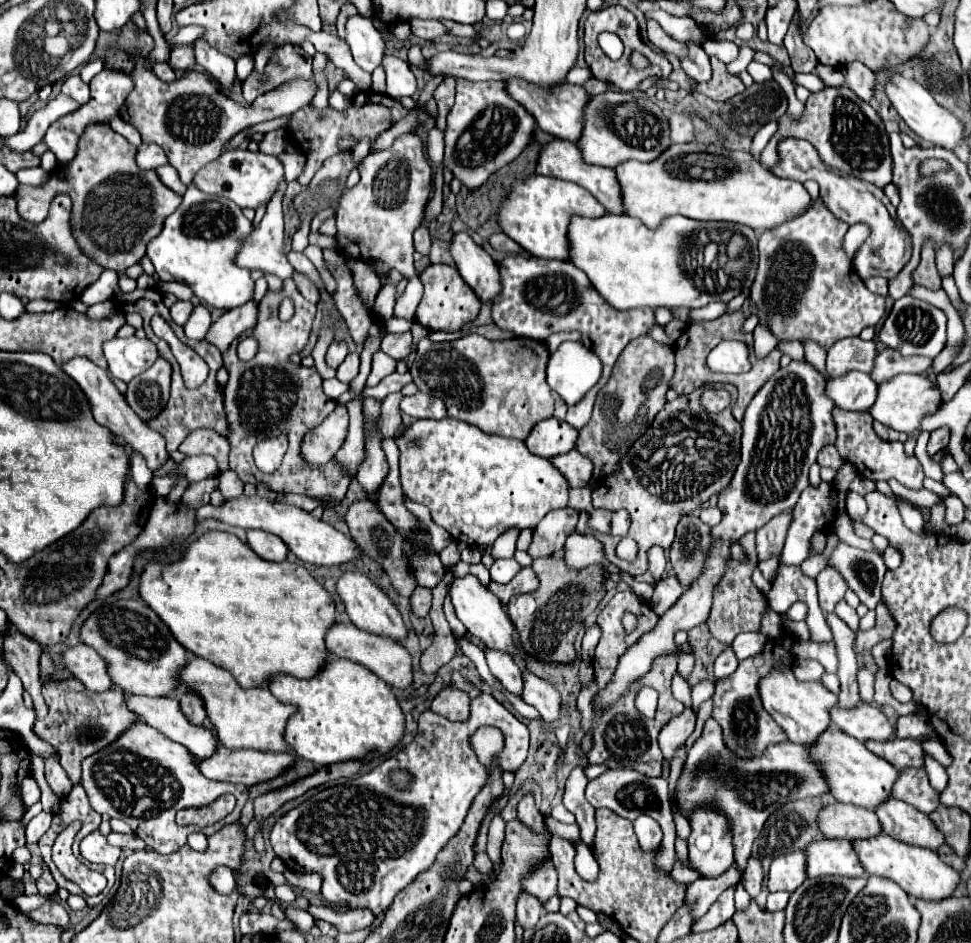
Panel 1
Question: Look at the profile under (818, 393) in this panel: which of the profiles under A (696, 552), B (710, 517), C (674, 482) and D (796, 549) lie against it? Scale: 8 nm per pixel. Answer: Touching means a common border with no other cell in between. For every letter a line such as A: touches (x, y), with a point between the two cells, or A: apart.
A: touches (704, 560)
B: touches (719, 519)
C: touches (739, 459)
D: touches (799, 495)

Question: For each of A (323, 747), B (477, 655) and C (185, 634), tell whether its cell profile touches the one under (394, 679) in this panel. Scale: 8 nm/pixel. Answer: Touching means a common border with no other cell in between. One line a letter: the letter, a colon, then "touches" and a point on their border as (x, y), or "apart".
A: touches (365, 668)
B: apart
C: touches (326, 640)

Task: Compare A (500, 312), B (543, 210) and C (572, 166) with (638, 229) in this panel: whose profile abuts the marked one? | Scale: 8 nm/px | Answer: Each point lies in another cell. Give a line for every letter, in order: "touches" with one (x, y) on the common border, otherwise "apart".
A: touches (601, 294)
B: touches (569, 225)
C: touches (615, 214)

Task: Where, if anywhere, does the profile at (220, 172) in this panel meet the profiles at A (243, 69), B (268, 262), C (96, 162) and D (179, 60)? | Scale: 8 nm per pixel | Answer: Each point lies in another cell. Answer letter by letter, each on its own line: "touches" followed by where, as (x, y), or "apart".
A: apart
B: touches (276, 191)
C: apart
D: apart

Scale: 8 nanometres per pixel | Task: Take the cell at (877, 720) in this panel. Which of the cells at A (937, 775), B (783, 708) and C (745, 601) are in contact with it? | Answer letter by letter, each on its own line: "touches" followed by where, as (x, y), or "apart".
A: apart
B: touches (830, 712)
C: apart

